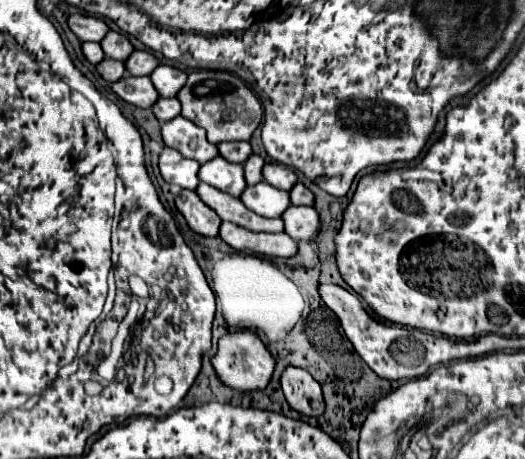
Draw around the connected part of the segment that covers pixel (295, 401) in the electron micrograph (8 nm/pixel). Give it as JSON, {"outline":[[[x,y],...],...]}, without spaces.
{"outline":[[[288,366],[280,378],[288,404],[304,416],[320,416],[324,412],[324,398],[320,384],[300,368]]]}

